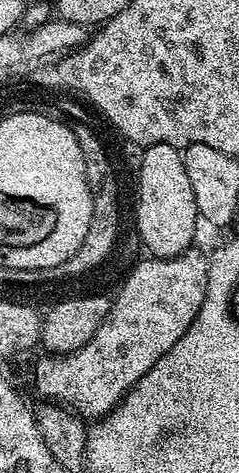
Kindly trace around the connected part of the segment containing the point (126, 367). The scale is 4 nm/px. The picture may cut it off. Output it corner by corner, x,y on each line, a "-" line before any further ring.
193,247
177,257
149,256
147,260
141,260
127,271
124,286
115,290
112,310
98,331
94,331
94,339
90,339
90,343
78,347
78,351
73,353
44,355
37,363
32,373
32,385
37,395
44,397
40,399
70,409
81,419
105,417
124,400
124,394
135,387
138,379
142,379
142,375
146,375
146,371
150,371
150,367
154,367
154,363
158,363
158,359
162,359
162,355
166,355
166,351
170,351
170,347
174,347
174,343
186,335
202,303
208,299
209,254
203,253
199,247

